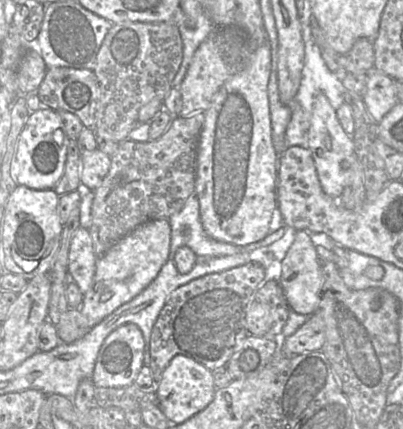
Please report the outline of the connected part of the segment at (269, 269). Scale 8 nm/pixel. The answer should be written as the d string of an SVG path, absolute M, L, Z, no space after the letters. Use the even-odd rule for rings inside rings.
M284 225L276 229L284 228L283 237L268 245L250 252L250 261L257 262L265 269L265 281L279 281L281 277L281 261L284 259L287 251L291 247L297 230L291 226Z

